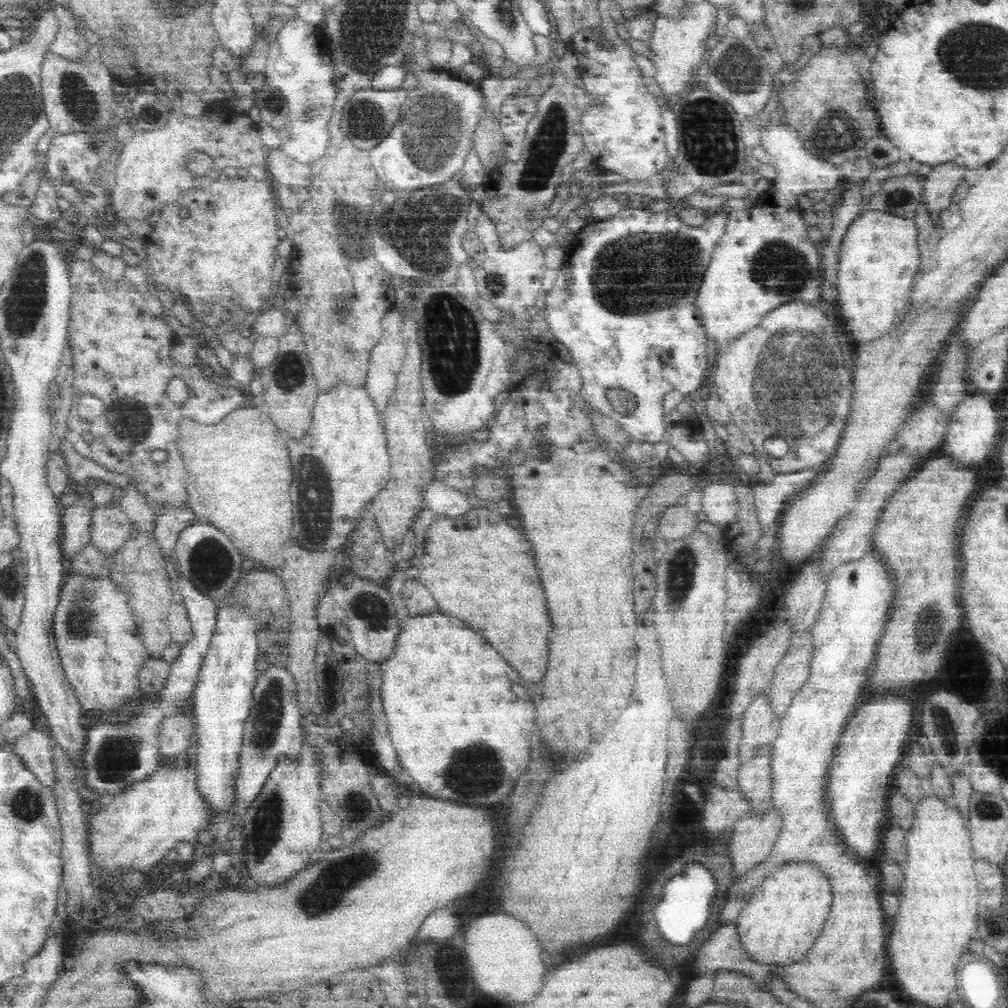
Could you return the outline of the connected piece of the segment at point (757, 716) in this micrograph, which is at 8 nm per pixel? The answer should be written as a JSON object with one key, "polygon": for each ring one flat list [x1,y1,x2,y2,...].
{"polygon":[[764,694,758,695,745,712,744,718,740,720,740,764,753,761,760,754,760,748,772,744,772,740,778,734,779,724,779,720,774,718,774,713,768,709,768,701,764,699]]}

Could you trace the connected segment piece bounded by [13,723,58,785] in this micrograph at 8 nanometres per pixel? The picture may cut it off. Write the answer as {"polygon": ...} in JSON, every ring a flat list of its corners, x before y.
{"polygon":[[37,723,13,742,15,751,22,755,33,773,42,782,56,785,58,774,55,774,55,742,45,726]]}

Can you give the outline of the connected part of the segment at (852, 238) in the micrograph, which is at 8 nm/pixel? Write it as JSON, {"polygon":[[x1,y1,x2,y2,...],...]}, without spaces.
{"polygon":[[865,209,848,225,840,240,842,246,832,288,836,312,854,342,870,342,892,330,918,268,916,240,916,227,909,218,882,211]]}

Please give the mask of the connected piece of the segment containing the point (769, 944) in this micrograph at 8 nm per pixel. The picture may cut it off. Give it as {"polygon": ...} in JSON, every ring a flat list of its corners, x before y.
{"polygon":[[784,865,780,874,766,878,752,894,736,920,736,944,756,966,786,968,804,960,814,938,820,934,826,912,830,910,830,894,825,877,804,865]]}

